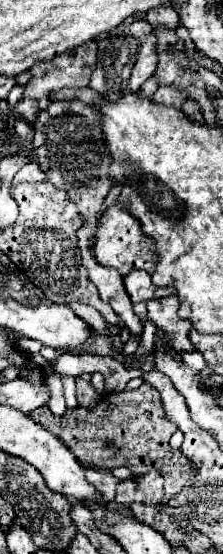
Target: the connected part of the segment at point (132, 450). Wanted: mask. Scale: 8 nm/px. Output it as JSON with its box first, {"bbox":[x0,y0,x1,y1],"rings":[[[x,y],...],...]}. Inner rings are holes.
{"bbox":[29,382,193,498],"rings":[[[143,382],[143,386],[137,390],[107,394],[107,404],[103,400],[93,410],[73,408],[67,410],[65,416],[57,418],[47,406],[43,406],[39,410],[33,410],[29,416],[59,436],[81,462],[89,462],[107,470],[127,466],[135,476],[149,470],[159,470],[165,476],[167,498],[179,494],[185,486],[185,480],[193,476],[191,462],[181,454],[181,450],[173,450],[169,446],[169,438],[177,432],[177,426],[167,420],[159,392],[153,386],[147,386],[147,382]]]}

